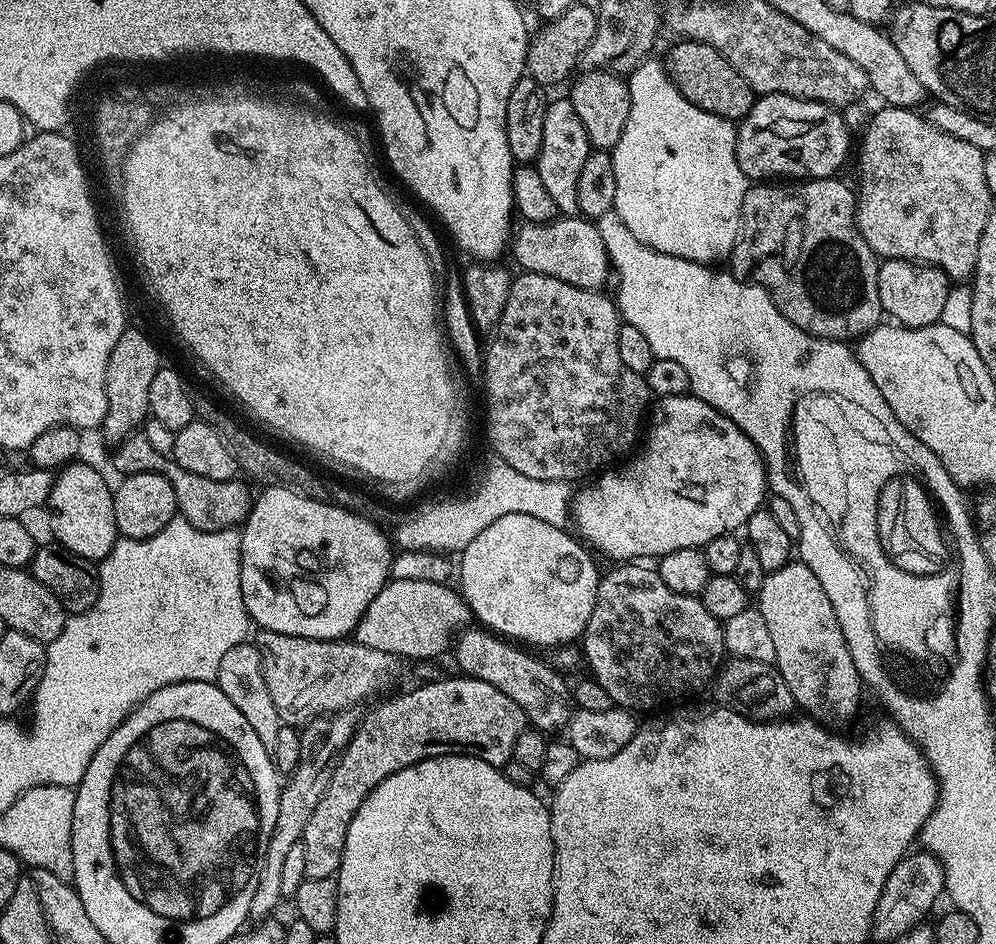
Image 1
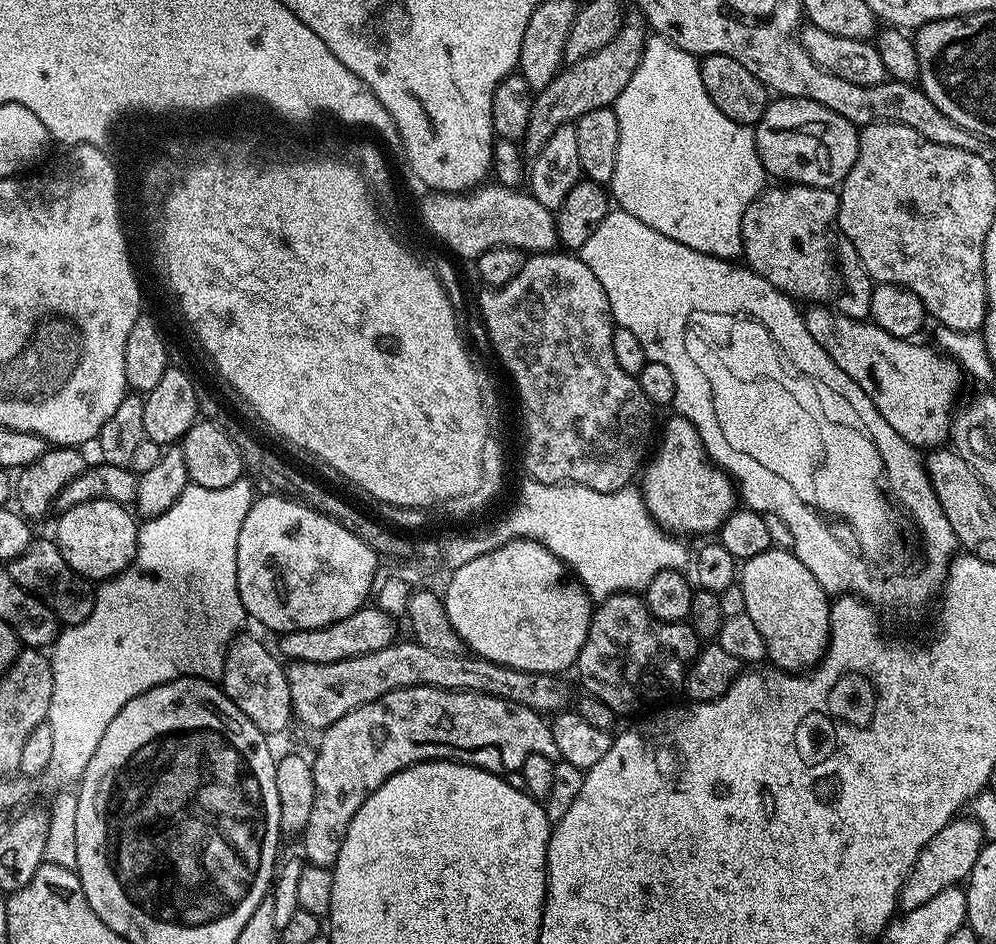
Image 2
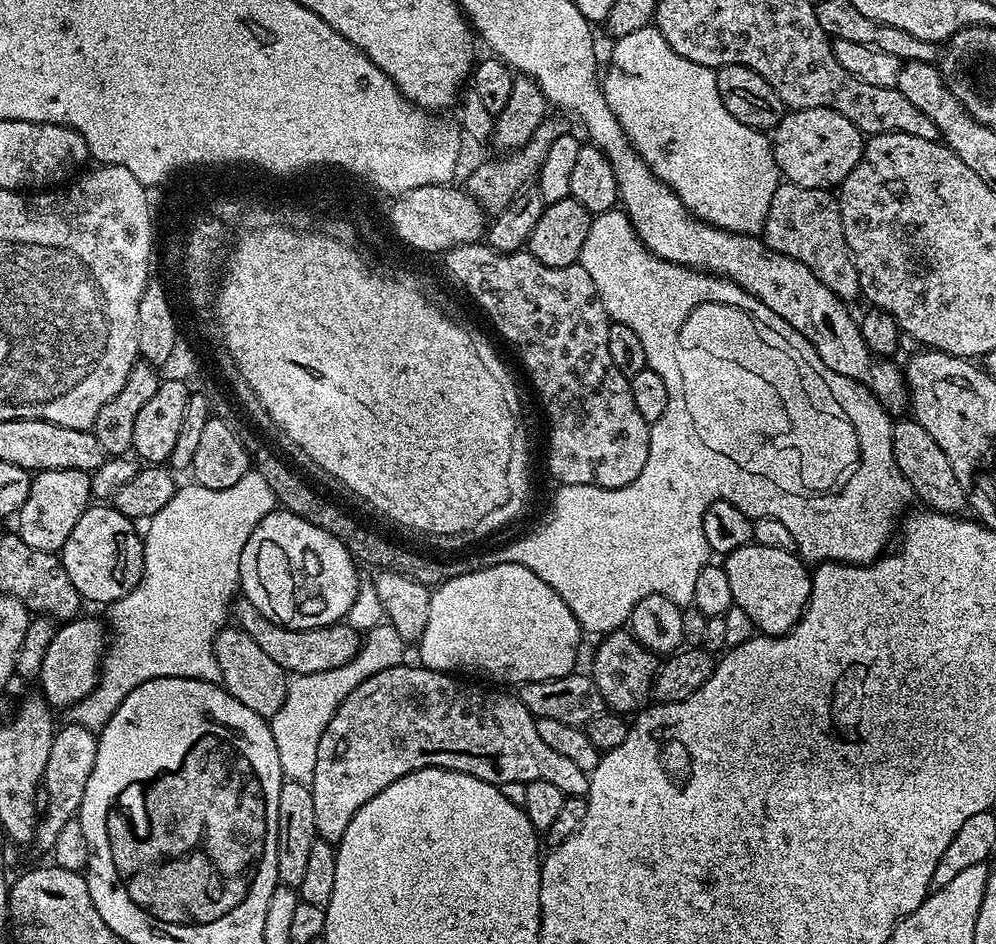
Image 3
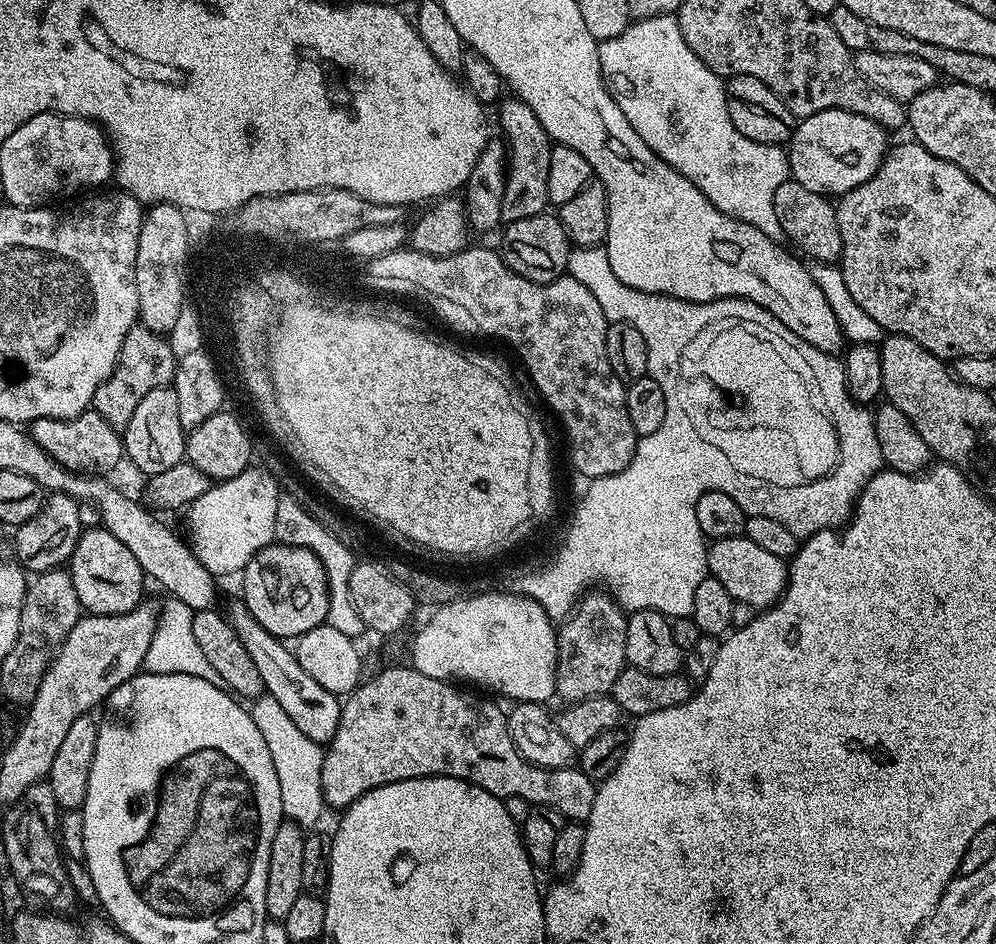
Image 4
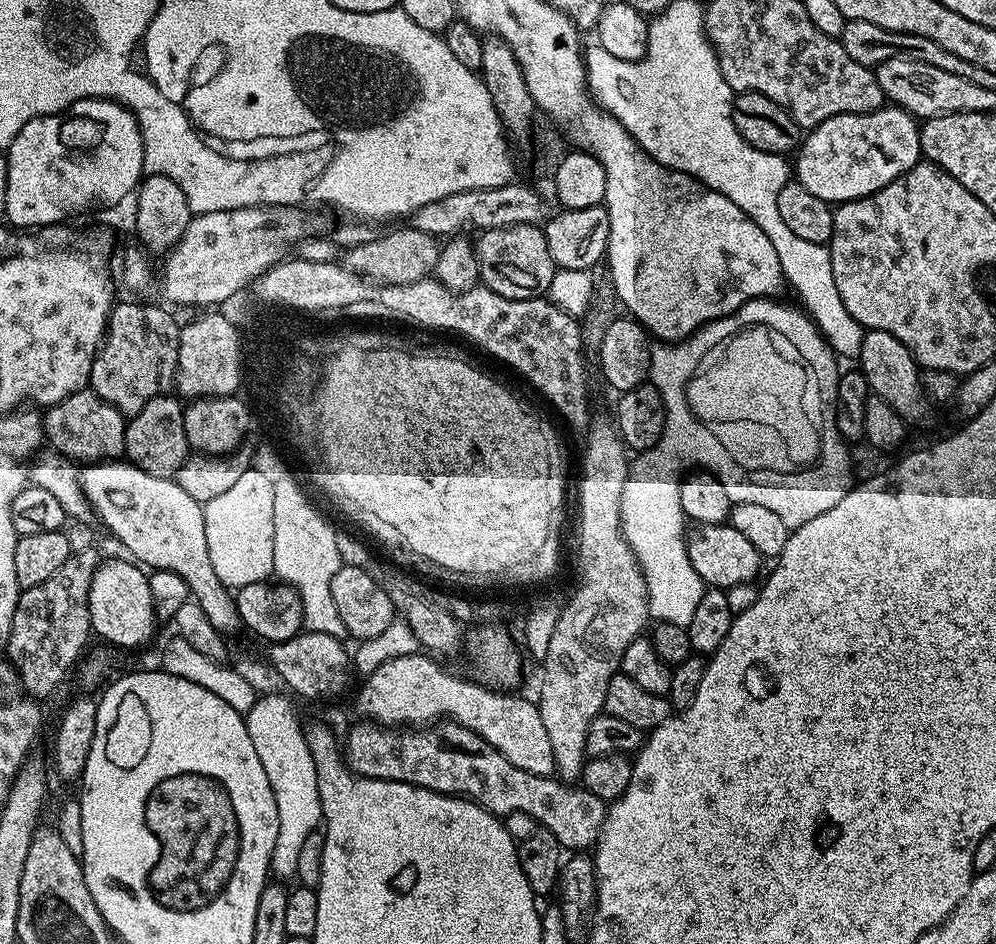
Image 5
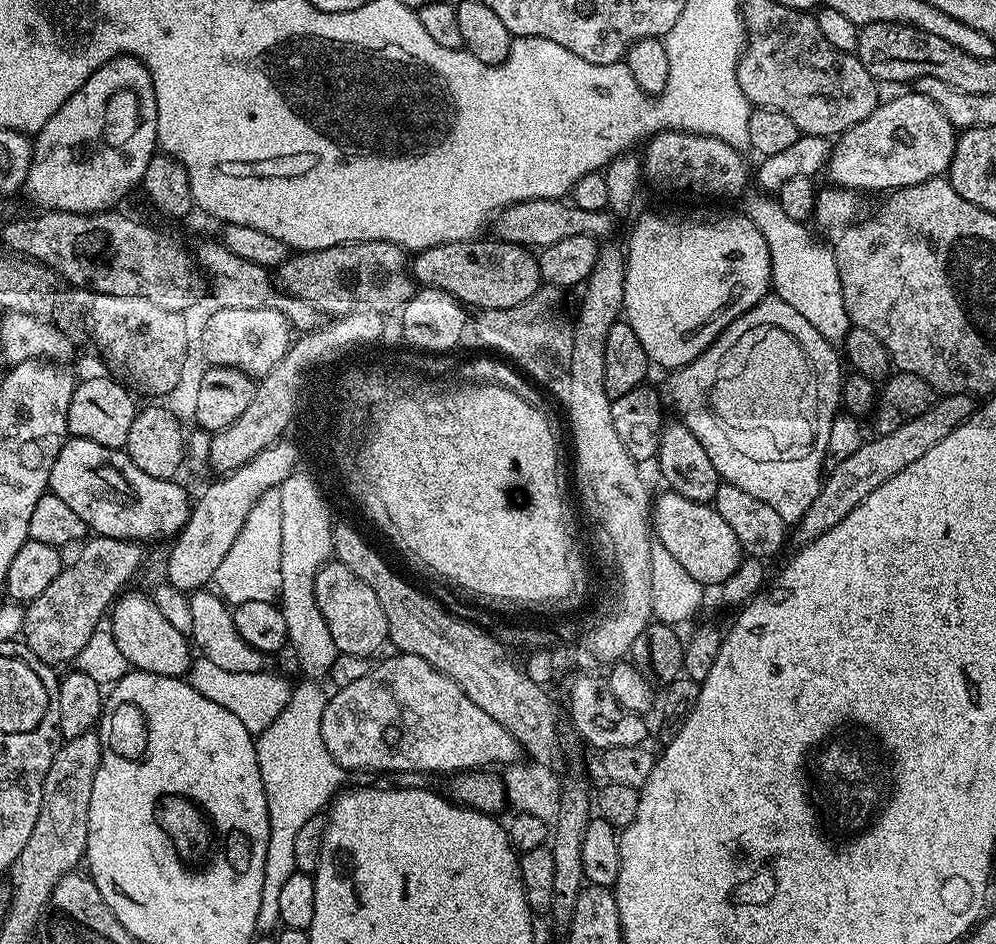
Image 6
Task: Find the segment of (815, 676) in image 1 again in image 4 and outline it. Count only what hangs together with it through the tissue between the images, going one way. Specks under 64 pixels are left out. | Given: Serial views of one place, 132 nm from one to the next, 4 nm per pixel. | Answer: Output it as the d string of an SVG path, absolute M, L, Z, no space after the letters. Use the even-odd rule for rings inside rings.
M735 536L734 538L722 538L711 541L712 549L708 552L707 571L726 590L730 590L732 599L737 604L745 604L757 610L767 610L780 599L784 589L788 587L788 564L778 554L770 554L766 550L760 549L755 542L750 542L750 538L745 536Z

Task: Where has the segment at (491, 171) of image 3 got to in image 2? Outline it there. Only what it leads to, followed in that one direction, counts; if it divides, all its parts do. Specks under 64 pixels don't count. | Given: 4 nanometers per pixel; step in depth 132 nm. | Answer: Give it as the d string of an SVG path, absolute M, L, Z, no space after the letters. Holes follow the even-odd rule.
M625 22L618 30L616 37L606 42L602 50L569 63L567 67L557 72L544 89L533 95L530 122L526 126L526 134L522 141L525 153L540 152L542 146L546 146L550 134L558 130L558 126L571 124L590 110L611 108L615 105L622 90L626 90L626 82L634 78L634 70L638 70L638 62L644 53L646 28L643 23L640 24Z

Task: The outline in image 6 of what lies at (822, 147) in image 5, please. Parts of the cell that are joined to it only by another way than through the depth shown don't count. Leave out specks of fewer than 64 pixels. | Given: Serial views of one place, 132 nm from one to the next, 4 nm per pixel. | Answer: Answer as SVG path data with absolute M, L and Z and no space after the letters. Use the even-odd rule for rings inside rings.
M909 90L905 96L896 96L893 100L887 100L877 104L870 118L866 118L839 137L838 143L832 149L832 156L828 160L826 169L826 176L832 179L829 181L833 185L853 190L869 188L872 192L882 188L899 190L918 186L927 180L935 180L947 173L956 153L958 139L958 129L950 122L950 118L946 118L946 114L937 104L930 102L930 98L915 90Z

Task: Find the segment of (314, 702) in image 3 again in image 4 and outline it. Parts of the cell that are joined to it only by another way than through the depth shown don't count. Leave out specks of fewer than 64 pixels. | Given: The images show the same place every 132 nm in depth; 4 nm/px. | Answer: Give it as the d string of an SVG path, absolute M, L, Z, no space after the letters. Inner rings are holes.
M265 694L255 697L251 701L250 711L254 718L254 726L258 726L262 738L266 738L266 746L270 749L270 758L274 761L274 774L278 774L278 790L282 790L282 806L285 817L294 821L295 824L299 824L305 830L315 829L319 825L316 823L319 822L320 815L326 812L322 794L324 748L317 741L306 738L306 734L302 734L302 730L298 730L298 726L294 722L290 722L290 714L286 714L286 710L282 710L282 706L278 706L278 702L274 702L272 696Z

